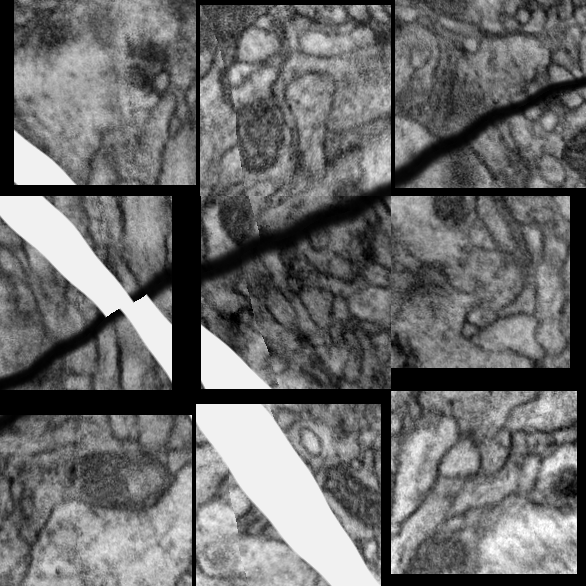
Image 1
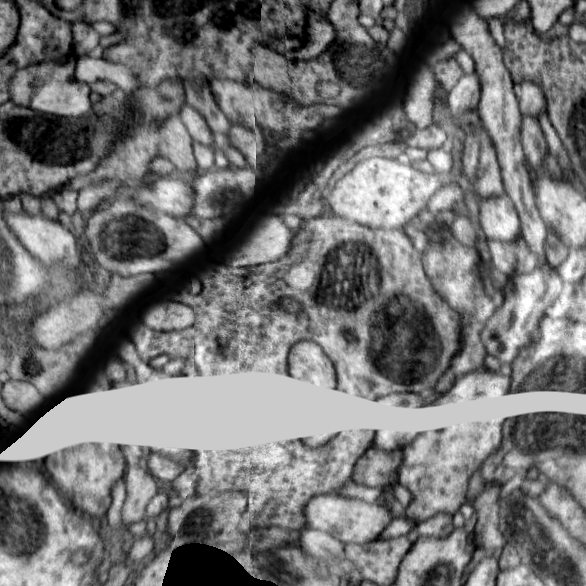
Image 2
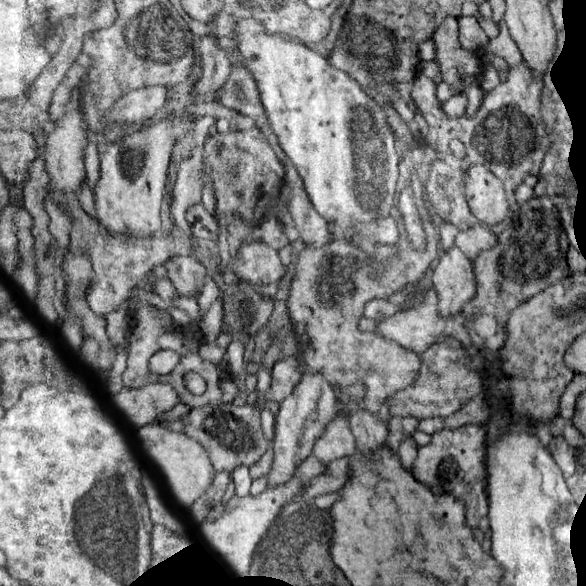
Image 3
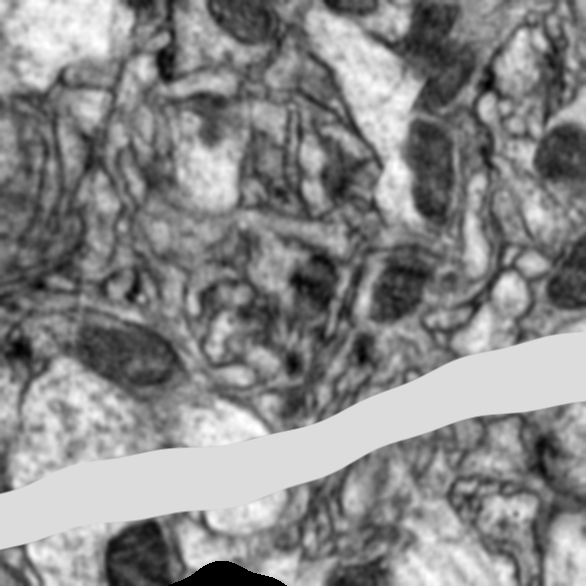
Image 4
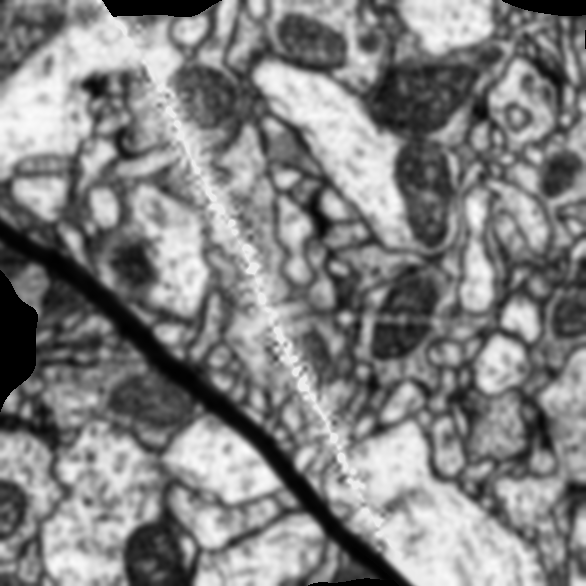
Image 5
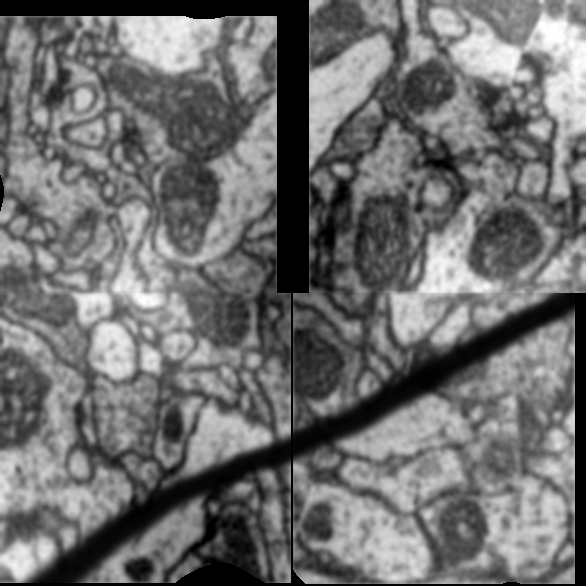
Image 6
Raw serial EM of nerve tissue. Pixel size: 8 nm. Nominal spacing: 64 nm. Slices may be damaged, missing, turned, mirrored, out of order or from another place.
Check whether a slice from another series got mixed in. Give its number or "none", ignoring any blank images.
2

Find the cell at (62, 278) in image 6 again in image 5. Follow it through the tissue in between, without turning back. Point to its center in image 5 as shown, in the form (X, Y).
(519, 273)

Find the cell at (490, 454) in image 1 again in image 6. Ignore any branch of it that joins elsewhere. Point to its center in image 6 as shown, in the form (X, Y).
(177, 421)

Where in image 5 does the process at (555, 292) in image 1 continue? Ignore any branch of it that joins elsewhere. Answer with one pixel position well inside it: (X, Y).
(518, 315)

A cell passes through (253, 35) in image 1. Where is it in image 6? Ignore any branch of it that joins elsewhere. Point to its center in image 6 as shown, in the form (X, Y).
(446, 23)

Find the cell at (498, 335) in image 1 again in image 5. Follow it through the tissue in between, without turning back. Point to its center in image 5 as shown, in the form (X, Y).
(501, 364)

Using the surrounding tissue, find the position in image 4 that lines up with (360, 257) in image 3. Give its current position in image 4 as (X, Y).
(424, 271)

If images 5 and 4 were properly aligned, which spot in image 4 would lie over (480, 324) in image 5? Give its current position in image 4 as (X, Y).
(474, 291)

